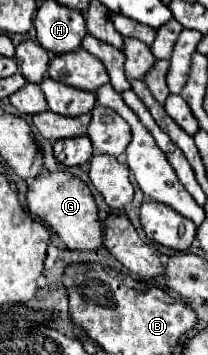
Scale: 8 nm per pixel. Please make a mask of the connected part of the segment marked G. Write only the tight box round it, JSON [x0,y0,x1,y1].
[27,172,103,250]

